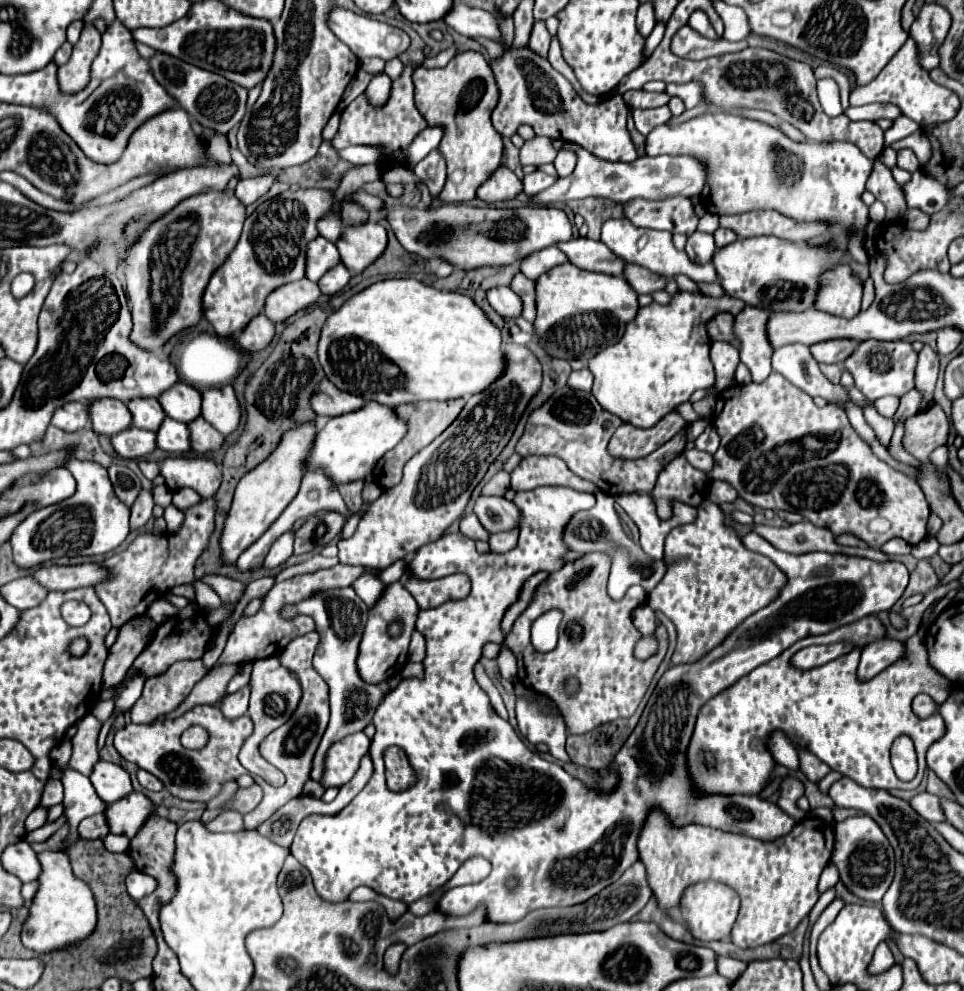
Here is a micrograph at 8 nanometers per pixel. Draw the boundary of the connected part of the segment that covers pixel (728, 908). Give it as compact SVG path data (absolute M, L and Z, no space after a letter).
M717 881L695 883L685 889L683 899L681 899L681 915L689 923L691 933L701 941L727 939L737 919L737 911L739 911L739 895L729 885L723 885Z

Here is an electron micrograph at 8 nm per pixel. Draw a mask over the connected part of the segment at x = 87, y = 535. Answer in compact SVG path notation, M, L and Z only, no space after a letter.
M79 459L69 461L67 467L77 481L75 495L31 513L11 535L15 563L23 569L59 557L105 555L117 549L129 535L129 509L115 497L107 469L99 463Z

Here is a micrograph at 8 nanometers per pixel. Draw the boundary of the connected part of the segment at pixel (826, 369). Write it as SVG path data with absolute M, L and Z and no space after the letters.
M819 365L821 371L825 373L825 377L831 381L831 383L837 383L841 379L841 373L843 373L843 367L841 365Z

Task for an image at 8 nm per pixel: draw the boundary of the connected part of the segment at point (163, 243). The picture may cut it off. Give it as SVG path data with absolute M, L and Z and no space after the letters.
M213 191L181 201L139 237L125 255L127 295L133 315L131 343L139 345L139 349L159 351L173 335L201 321L203 289L207 289L211 273L235 249L243 221L245 207L241 201L235 195Z

